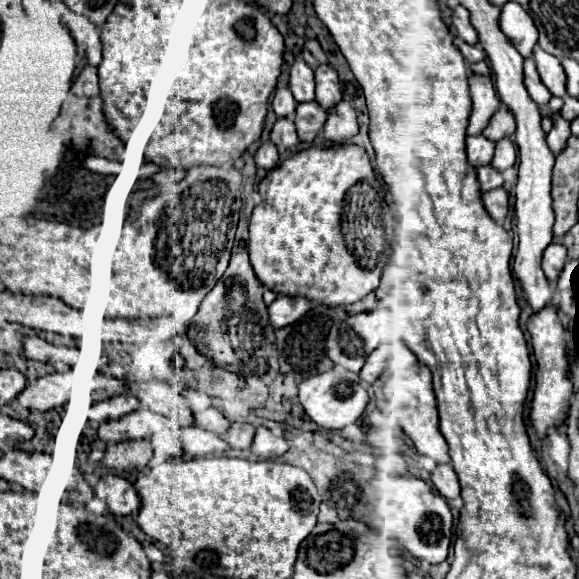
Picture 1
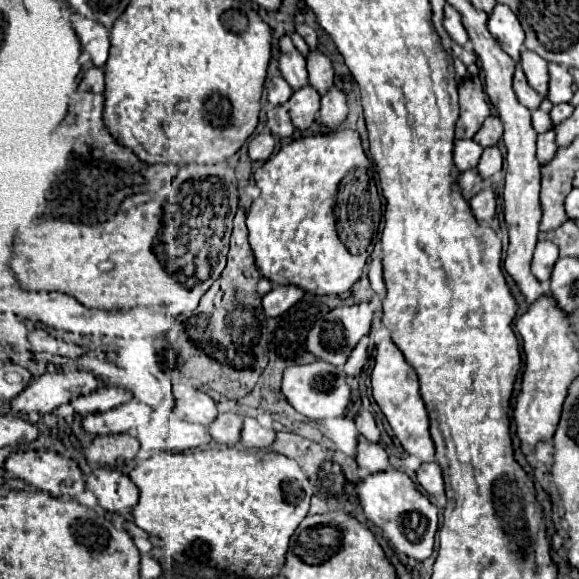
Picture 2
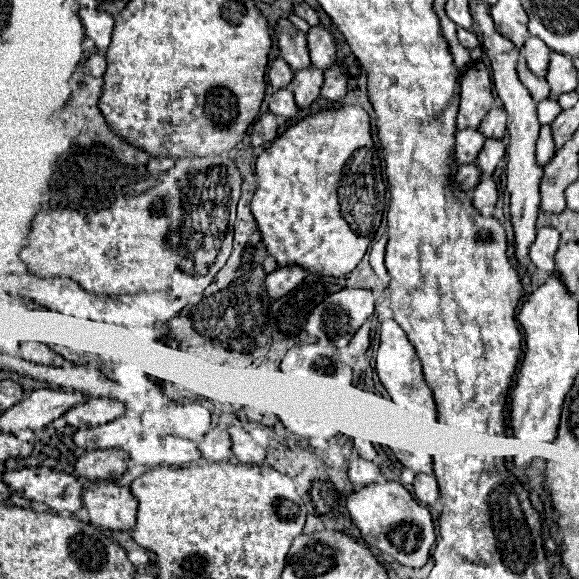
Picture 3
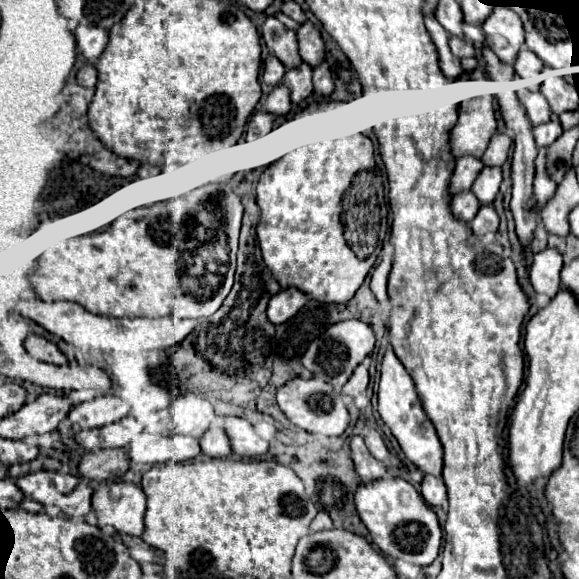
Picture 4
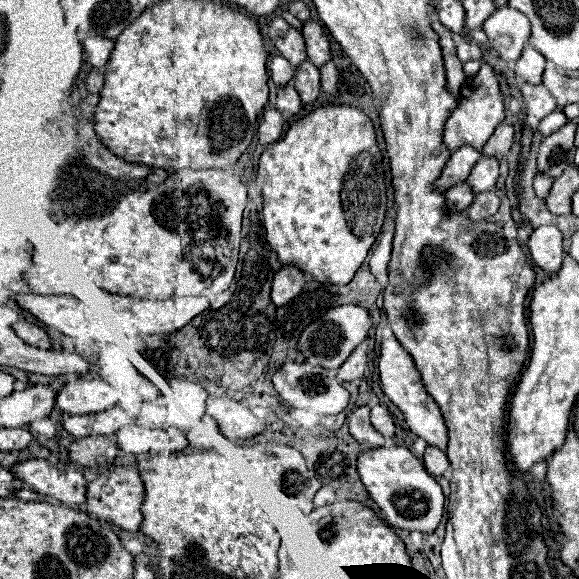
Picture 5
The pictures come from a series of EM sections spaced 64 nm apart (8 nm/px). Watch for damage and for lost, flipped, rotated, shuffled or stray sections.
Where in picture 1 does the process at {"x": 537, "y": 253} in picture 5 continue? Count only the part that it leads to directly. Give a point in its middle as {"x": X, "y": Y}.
{"x": 554, "y": 257}

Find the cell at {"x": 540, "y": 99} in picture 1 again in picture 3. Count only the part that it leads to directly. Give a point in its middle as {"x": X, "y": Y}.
{"x": 538, "y": 87}

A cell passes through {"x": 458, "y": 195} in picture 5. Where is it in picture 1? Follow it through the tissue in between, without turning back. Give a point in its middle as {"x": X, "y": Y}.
{"x": 490, "y": 179}

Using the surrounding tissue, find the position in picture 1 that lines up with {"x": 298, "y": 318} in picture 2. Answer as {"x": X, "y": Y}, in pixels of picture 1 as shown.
{"x": 309, "y": 327}

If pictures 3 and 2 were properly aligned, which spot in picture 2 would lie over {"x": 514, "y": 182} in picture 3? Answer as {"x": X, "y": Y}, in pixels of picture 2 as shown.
{"x": 511, "y": 193}

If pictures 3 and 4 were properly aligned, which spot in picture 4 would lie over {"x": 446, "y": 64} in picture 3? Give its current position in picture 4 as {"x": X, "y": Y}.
{"x": 439, "y": 71}

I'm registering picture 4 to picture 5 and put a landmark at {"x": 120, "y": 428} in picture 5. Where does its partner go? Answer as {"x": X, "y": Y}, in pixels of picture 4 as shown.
{"x": 126, "y": 440}

